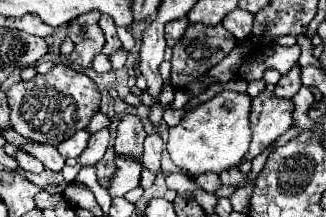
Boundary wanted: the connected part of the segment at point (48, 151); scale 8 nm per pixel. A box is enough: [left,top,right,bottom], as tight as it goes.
[19,144,65,172]

